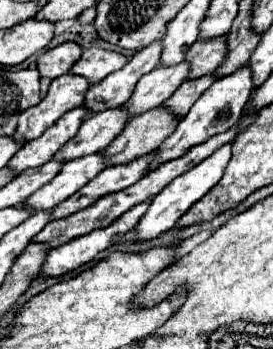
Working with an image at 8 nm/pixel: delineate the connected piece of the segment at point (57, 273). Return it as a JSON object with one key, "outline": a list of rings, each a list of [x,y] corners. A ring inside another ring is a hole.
{"outline":[[[149,201],[129,209],[125,215],[121,215],[115,221],[115,225],[97,229],[85,237],[77,237],[71,241],[71,245],[61,245],[61,249],[53,249],[47,255],[45,263],[41,265],[39,277],[45,277],[45,279],[61,277],[61,275],[71,273],[71,271],[79,269],[81,265],[93,261],[101,251],[119,243],[123,239],[123,235],[139,223],[139,219],[147,211],[147,207],[149,207]]]}

